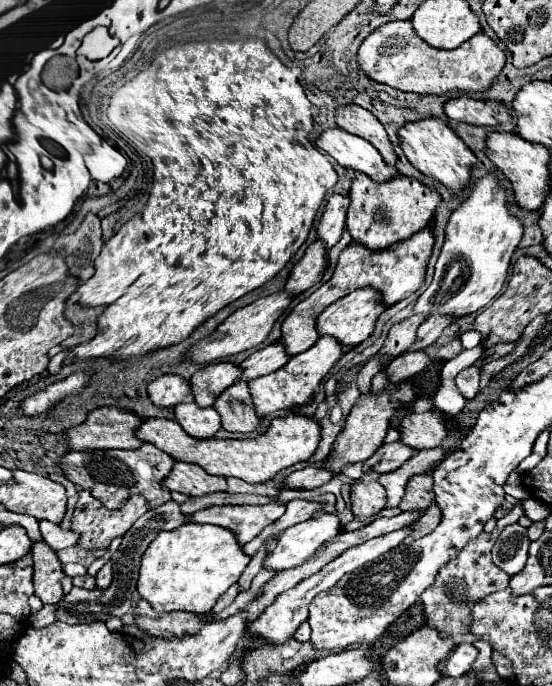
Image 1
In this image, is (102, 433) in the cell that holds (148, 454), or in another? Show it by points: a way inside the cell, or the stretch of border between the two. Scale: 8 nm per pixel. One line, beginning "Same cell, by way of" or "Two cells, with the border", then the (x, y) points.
Two cells, with the border (69, 450), (79, 452), (84, 452), (87, 450), (97, 451), (108, 449), (134, 450), (139, 449), (143, 445), (143, 442)

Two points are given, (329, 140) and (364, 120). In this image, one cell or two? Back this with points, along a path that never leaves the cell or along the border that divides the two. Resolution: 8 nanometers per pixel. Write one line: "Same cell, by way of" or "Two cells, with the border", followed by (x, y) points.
Two cells, with the border (336, 125), (340, 129), (345, 129), (348, 133), (353, 133), (369, 141), (378, 150), (384, 163), (389, 168), (394, 169)

